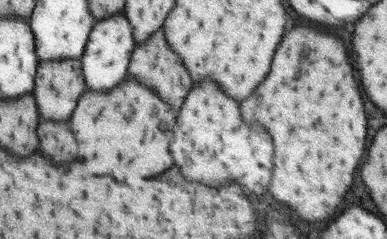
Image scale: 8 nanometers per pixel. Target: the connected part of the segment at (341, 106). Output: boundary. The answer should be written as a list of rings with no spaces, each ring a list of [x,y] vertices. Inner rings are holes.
[[[294,26],[292,30],[288,30],[274,54],[272,60],[272,70],[268,72],[268,78],[264,78],[262,84],[258,84],[252,92],[252,98],[248,98],[248,102],[242,102],[240,106],[244,106],[244,118],[248,118],[248,124],[262,124],[266,126],[266,130],[270,132],[272,140],[274,140],[274,170],[272,170],[272,182],[270,182],[270,192],[274,194],[274,198],[278,202],[282,202],[284,206],[292,208],[302,220],[306,222],[324,222],[326,218],[330,218],[332,214],[336,214],[336,208],[340,206],[344,194],[350,190],[352,182],[354,182],[354,172],[362,160],[362,156],[366,154],[366,114],[364,114],[364,102],[362,102],[362,94],[360,94],[360,84],[356,82],[354,76],[354,68],[350,64],[350,56],[346,52],[344,40],[328,34],[324,30],[316,30],[312,26]]]

